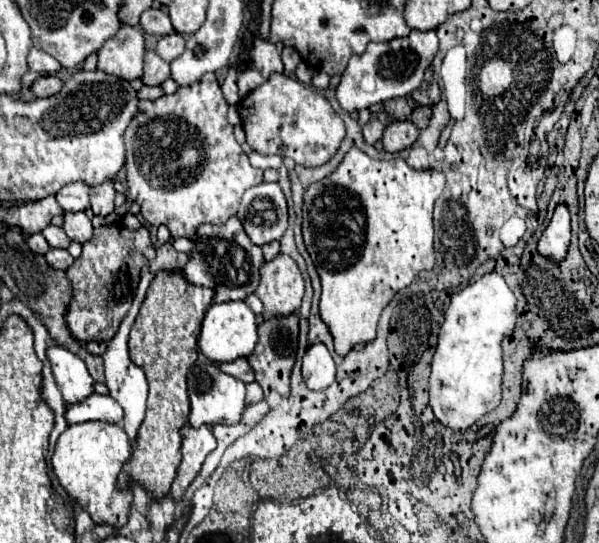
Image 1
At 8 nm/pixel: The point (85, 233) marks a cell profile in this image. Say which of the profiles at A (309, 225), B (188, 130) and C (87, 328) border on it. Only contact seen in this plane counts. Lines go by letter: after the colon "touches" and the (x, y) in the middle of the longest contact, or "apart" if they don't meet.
A: apart
B: apart
C: touches (90, 238)

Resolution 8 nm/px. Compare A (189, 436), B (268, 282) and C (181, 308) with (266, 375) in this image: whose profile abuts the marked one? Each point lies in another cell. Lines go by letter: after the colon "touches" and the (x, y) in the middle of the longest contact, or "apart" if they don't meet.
A: apart
B: touches (281, 315)
C: apart

